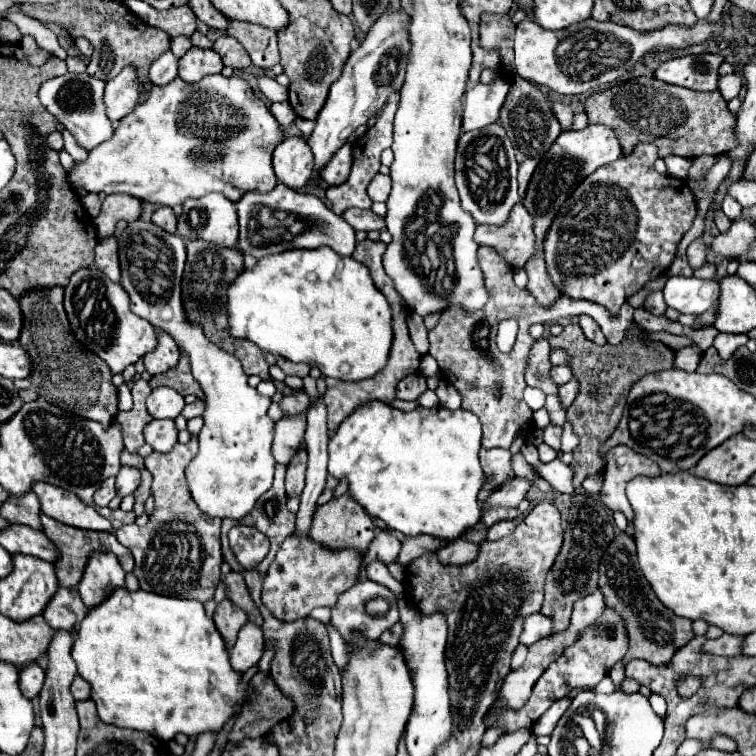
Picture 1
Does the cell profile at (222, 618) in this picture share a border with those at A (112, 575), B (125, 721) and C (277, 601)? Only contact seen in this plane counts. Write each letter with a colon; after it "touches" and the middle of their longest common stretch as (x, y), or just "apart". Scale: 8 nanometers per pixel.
A: apart
B: touches (220, 634)
C: apart

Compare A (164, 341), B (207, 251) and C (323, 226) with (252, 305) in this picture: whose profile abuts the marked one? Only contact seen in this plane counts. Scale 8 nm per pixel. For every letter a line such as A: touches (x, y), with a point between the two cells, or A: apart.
A: apart
B: touches (228, 317)
C: touches (307, 248)

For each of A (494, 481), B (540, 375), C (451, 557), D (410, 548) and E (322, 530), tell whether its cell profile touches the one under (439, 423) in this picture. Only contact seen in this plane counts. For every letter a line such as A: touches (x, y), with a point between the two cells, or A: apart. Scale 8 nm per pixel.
A: touches (484, 474)
B: apart
C: touches (457, 538)
D: touches (429, 535)
E: touches (359, 504)

